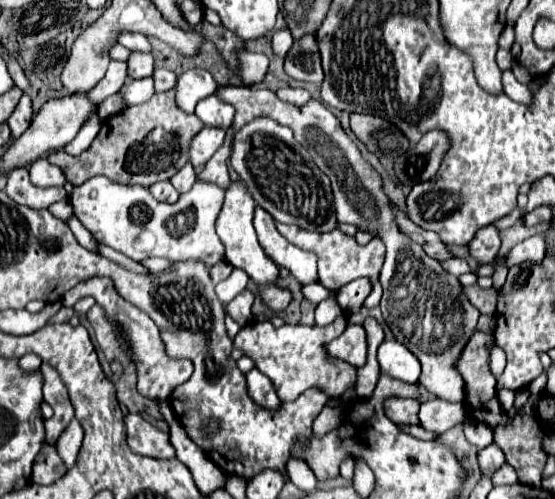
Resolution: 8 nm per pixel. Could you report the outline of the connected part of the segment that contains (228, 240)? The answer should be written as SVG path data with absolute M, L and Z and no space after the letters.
M231 182L225 192L225 202L223 202L221 214L217 218L217 236L221 238L221 242L225 246L225 258L235 268L245 270L249 274L249 278L253 278L259 284L263 302L273 310L285 310L291 302L291 292L275 286L279 270L277 270L277 264L265 254L265 250L257 242L257 234L253 228L253 210L255 210L255 202L253 202L251 194L245 190L245 186L241 182Z

